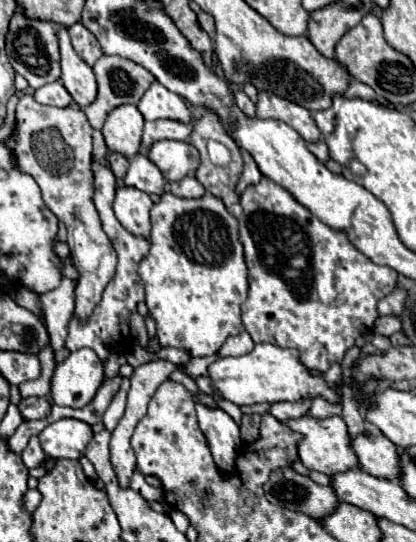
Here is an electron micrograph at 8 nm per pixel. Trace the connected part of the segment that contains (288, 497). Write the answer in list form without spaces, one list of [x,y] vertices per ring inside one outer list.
[[[290,467],[274,469],[264,483],[266,499],[274,505],[306,513],[314,519],[322,519],[334,511],[338,497],[332,487],[314,483],[306,475],[298,475]]]

